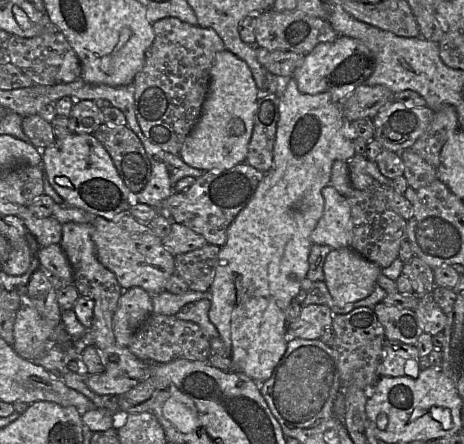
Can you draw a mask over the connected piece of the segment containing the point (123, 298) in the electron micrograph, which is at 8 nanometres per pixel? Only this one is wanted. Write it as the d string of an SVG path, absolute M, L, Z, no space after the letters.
M139 287L122 289L112 326L116 343L127 347L137 328L153 314L151 295Z

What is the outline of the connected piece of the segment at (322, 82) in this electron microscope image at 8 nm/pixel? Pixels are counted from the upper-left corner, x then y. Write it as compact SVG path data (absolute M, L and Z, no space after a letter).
M339 36L334 41L318 44L306 54L292 76L301 93L315 95L328 93L333 101L341 103L373 73L375 60L372 52L359 40Z

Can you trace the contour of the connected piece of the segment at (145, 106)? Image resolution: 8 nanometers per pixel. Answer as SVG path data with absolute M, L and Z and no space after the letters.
M175 17L157 20L152 25L154 41L146 53L142 69L133 80L135 113L150 142L178 155L202 113L215 57L226 48L213 29L194 26Z

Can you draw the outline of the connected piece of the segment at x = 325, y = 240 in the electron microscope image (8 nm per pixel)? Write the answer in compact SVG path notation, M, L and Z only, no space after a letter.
M334 187L322 189L324 199L323 215L311 233L313 244L327 245L333 249L351 248L351 209L345 196Z

